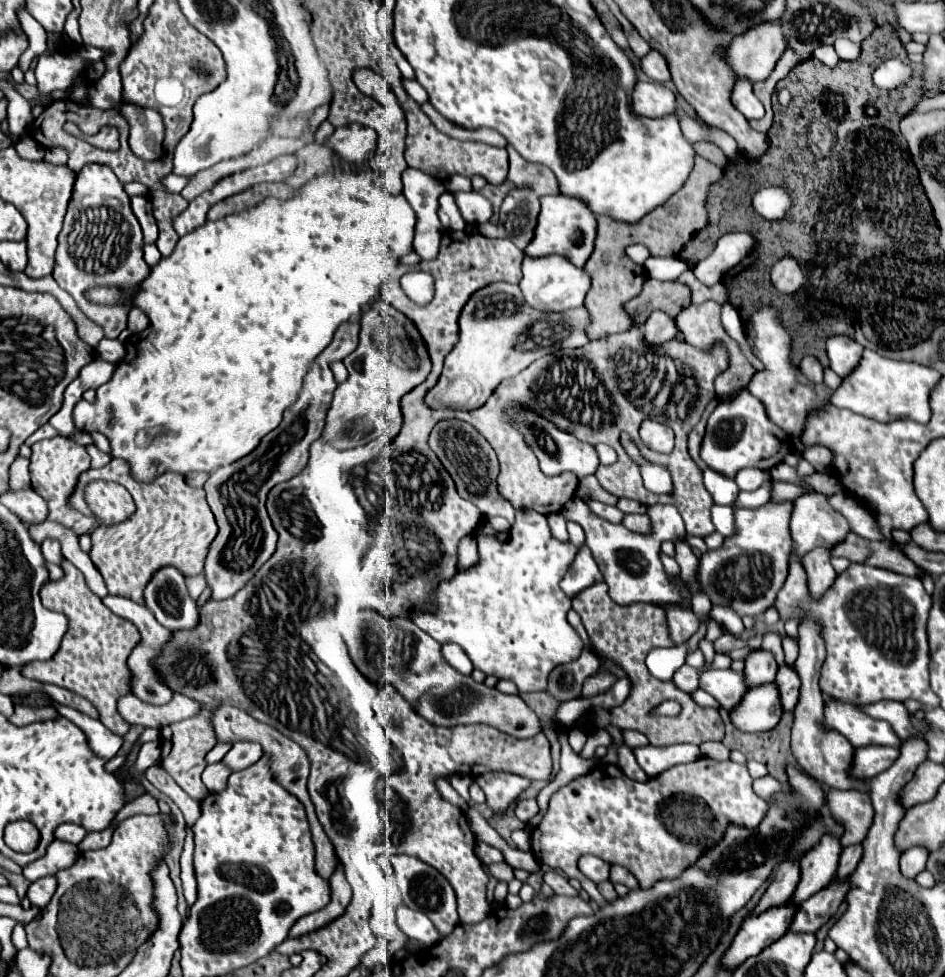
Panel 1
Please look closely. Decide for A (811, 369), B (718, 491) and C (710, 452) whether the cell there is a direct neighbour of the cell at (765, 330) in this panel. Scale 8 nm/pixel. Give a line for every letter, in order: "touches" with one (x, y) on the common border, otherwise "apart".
A: touches (807, 377)
B: apart
C: touches (767, 413)

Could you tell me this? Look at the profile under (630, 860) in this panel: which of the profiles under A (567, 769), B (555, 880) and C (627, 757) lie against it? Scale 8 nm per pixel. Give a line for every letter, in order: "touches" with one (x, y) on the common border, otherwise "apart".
A: touches (558, 790)
B: touches (559, 871)
C: touches (620, 768)

